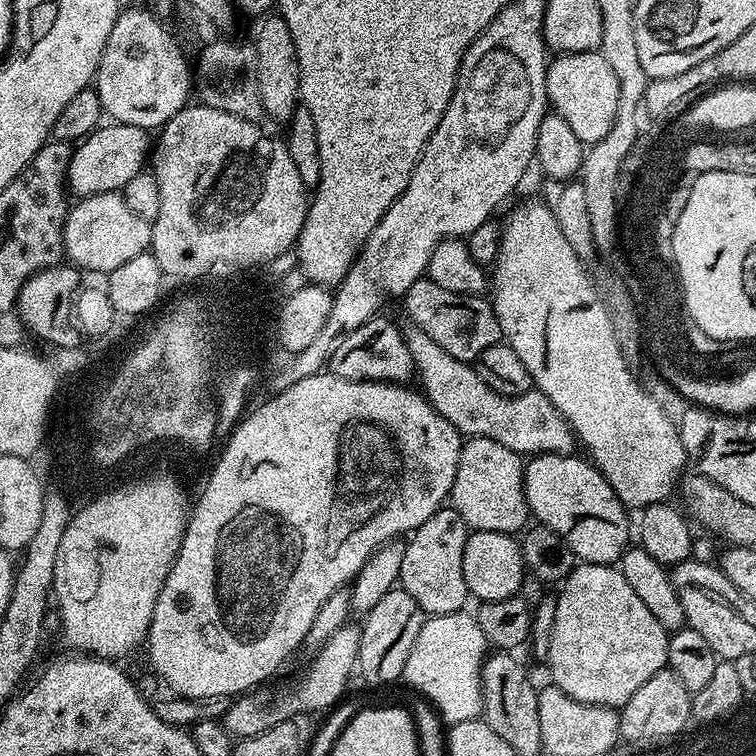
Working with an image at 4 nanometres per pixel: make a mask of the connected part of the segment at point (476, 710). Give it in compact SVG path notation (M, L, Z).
M471 611L428 616L422 630L418 630L418 638L414 638L414 646L410 650L410 658L406 658L402 680L410 687L417 688L419 695L449 725L463 720L475 720L482 712L480 671L485 659L484 635Z

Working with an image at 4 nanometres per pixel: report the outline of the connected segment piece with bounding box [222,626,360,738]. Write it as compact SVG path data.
M359 627L339 628L337 632L330 634L330 638L326 638L322 647L315 649L313 656L316 657L309 662L304 677L285 696L278 697L273 704L256 704L255 695L252 694L244 694L233 699L222 717L224 727L236 738L256 736L259 732L265 732L272 725L279 724L281 720L296 718L299 712L320 712L323 708L328 710L340 704L344 696L342 695L344 687L347 686L348 679L354 676L359 649Z

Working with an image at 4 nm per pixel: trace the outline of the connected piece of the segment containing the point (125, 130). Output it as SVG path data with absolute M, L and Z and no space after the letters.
M105 123L75 145L68 167L66 187L76 198L97 196L100 192L119 193L124 190L120 188L126 187L143 168L145 171L149 156L150 136L147 131L138 126Z

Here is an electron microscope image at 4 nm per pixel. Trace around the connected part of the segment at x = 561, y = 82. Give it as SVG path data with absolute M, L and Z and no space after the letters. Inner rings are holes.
M597 50L594 52L565 52L557 55L548 65L546 74L546 90L548 91L548 102L551 111L557 116L566 118L566 123L574 134L586 146L596 144L600 139L605 138L610 128L614 125L614 118L618 105L618 78L614 76L614 71L610 68L609 62L603 54Z

